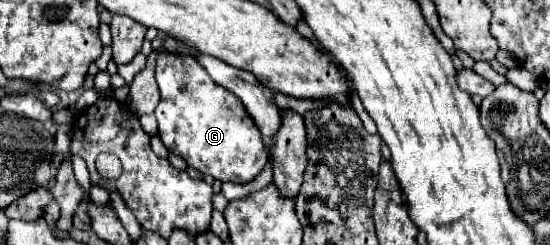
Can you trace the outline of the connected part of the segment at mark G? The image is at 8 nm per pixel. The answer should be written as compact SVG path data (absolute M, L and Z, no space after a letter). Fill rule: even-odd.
M161 54L157 58L155 78L161 92L155 118L159 122L159 138L169 152L219 182L247 184L259 174L267 160L261 132L237 96L217 86L193 56Z

